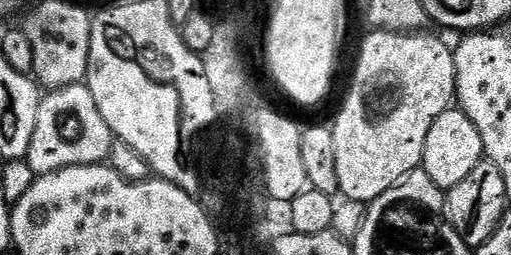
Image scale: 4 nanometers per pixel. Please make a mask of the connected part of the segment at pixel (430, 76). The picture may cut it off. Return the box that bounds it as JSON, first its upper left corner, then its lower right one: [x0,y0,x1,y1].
[331,29,457,202]

